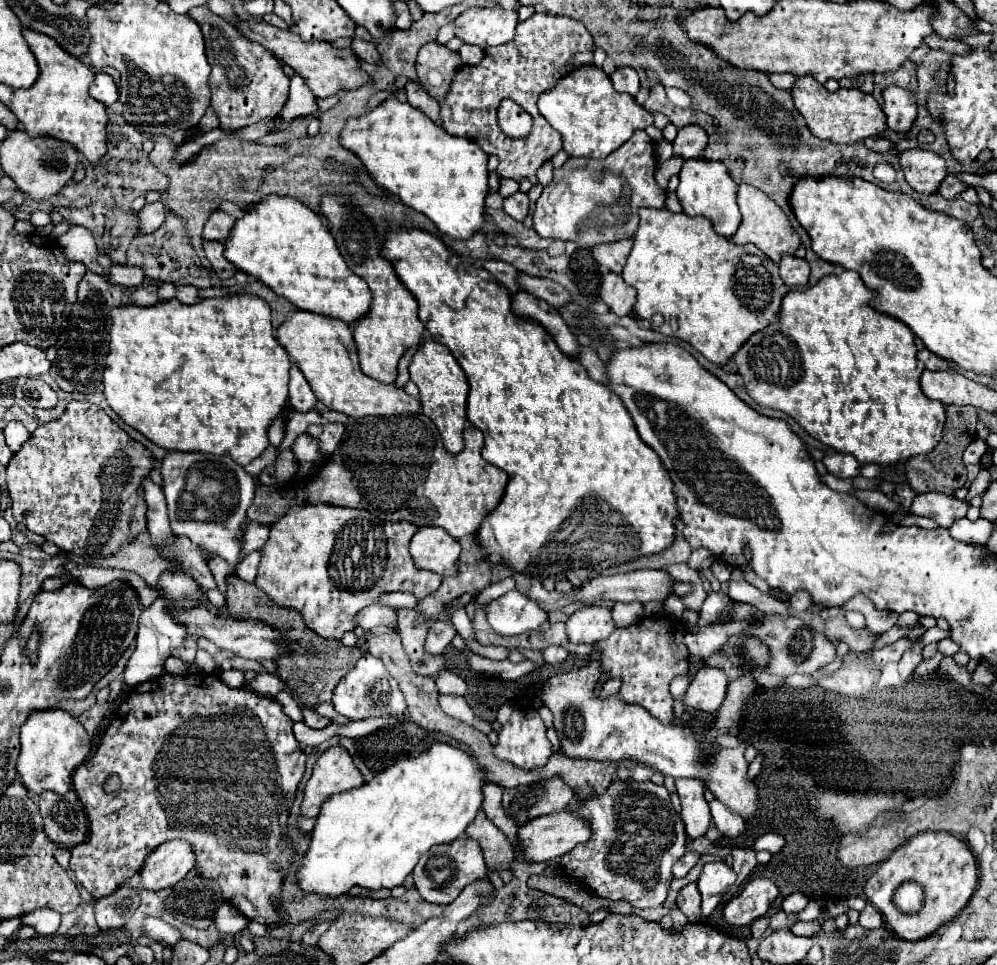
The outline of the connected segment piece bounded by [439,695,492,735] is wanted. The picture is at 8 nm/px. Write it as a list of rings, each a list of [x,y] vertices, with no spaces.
[[[439,695],[439,705],[441,705],[441,709],[443,709],[449,717],[455,717],[455,719],[467,723],[467,725],[476,728],[486,735],[492,731],[492,727],[489,723],[475,716],[470,706],[467,705],[465,697],[457,697],[457,695]]]

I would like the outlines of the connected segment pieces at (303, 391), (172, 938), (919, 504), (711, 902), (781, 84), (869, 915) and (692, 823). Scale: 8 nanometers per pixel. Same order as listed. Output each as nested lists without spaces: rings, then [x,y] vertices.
[[[297,365],[291,367],[291,379],[289,379],[289,405],[293,411],[313,411],[317,405],[317,397],[311,391],[307,379],[303,377],[303,373],[297,369]]]
[[[155,917],[145,919],[145,935],[163,943],[163,945],[169,945],[169,947],[177,945],[183,939],[183,935],[175,927],[171,927],[165,921],[155,919]]]
[[[921,493],[913,499],[911,513],[935,519],[941,527],[949,527],[953,521],[965,517],[967,503],[955,497],[945,497],[943,493]]]
[[[723,861],[705,863],[701,869],[701,875],[697,879],[697,889],[703,897],[703,917],[709,917],[717,905],[721,903],[723,895],[729,891],[729,887],[735,883],[737,875],[731,867],[727,867]]]
[[[777,73],[777,75],[769,75],[769,81],[779,89],[789,89],[793,85],[793,81],[795,81],[793,77],[795,75],[791,75],[791,73]]]
[[[867,903],[867,907],[859,913],[859,925],[865,929],[877,929],[883,927],[883,917],[871,903]]]
[[[677,779],[677,793],[681,799],[681,821],[685,825],[687,839],[705,835],[711,823],[709,805],[703,799],[705,785],[699,779]]]

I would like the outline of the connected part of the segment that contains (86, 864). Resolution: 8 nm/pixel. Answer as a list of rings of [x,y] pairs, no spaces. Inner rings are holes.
[[[199,673],[199,675],[185,675],[185,677],[163,675],[161,679],[153,679],[149,683],[137,685],[135,691],[127,697],[127,701],[121,703],[117,719],[103,733],[95,755],[91,759],[87,759],[73,775],[73,787],[77,791],[77,797],[85,805],[85,811],[87,811],[89,823],[91,823],[89,839],[83,845],[75,847],[75,851],[71,851],[71,871],[75,873],[75,881],[79,881],[93,895],[93,899],[107,897],[121,883],[129,881],[135,873],[139,873],[139,869],[143,867],[143,861],[147,859],[147,855],[153,849],[159,847],[159,843],[165,843],[171,839],[185,839],[195,847],[197,867],[199,867],[201,875],[207,879],[213,879],[221,885],[223,899],[229,905],[239,909],[249,921],[257,921],[263,925],[283,923],[275,909],[275,899],[281,891],[283,875],[287,873],[289,859],[293,857],[293,847],[287,845],[289,839],[285,837],[285,827],[287,827],[289,807],[295,799],[297,785],[305,771],[305,753],[299,749],[299,743],[297,743],[291,727],[293,727],[293,721],[281,711],[281,705],[275,699],[261,697],[249,689],[231,689],[215,673]],[[111,775],[117,775],[121,779],[121,789],[117,795],[109,795],[103,789]]]

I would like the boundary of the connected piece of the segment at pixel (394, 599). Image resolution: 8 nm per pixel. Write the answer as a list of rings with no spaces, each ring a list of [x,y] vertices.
[[[389,593],[389,595],[381,595],[379,601],[395,609],[415,609],[417,607],[417,599],[413,593]]]

